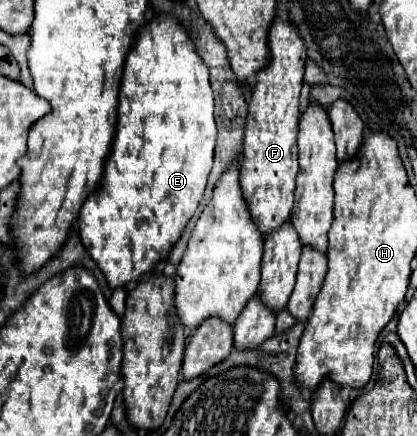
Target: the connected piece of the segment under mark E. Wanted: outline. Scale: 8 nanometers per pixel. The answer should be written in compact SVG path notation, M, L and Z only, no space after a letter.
M152 19L138 31L124 65L118 101L118 127L102 183L98 191L84 201L78 219L80 241L104 273L110 289L132 287L144 273L150 273L168 257L204 197L216 143L214 97L208 67L200 63L184 31L180 31L176 23L168 23L168 19Z

